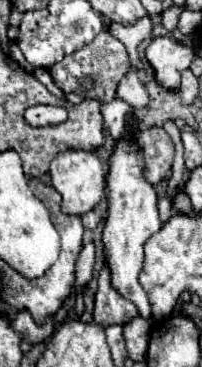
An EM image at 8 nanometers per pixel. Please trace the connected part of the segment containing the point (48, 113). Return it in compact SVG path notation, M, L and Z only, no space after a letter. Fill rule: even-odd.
M36 105L31 106L30 111L24 115L26 121L32 127L42 127L42 125L58 125L66 121L66 109L60 106Z

